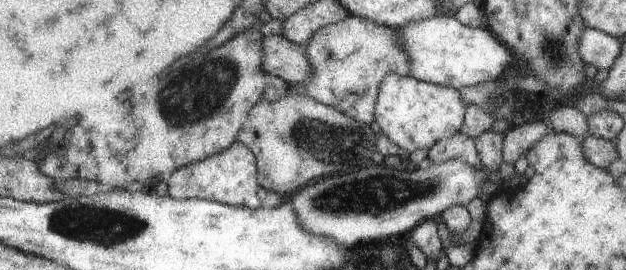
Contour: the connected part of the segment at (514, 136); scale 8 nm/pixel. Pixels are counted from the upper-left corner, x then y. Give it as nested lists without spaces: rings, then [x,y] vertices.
[[[545,120],[524,123],[509,130],[503,135],[503,162],[514,165],[515,173],[524,175],[530,165],[526,152],[548,133],[556,132],[545,124]]]

